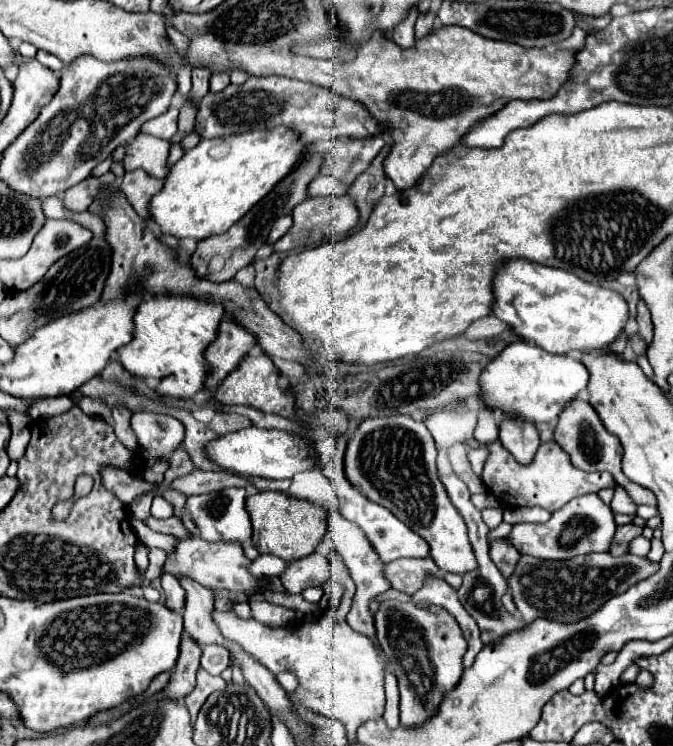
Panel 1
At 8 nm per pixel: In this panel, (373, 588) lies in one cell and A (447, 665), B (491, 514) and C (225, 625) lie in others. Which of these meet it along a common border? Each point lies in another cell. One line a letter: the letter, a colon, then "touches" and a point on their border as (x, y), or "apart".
A: touches (374, 626)
B: apart
C: touches (356, 630)

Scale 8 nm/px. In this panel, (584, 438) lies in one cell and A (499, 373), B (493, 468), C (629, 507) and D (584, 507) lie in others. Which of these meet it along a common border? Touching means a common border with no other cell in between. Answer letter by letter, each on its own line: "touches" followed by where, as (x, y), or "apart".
A: touches (566, 406)
B: touches (583, 469)
C: touches (627, 493)
D: apart

